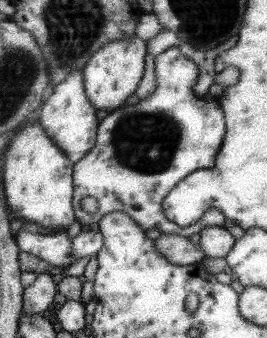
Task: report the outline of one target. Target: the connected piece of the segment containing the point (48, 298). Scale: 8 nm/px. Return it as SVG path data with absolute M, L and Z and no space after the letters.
M50 273L37 274L35 282L24 289L22 314L42 314L57 295L57 284Z

